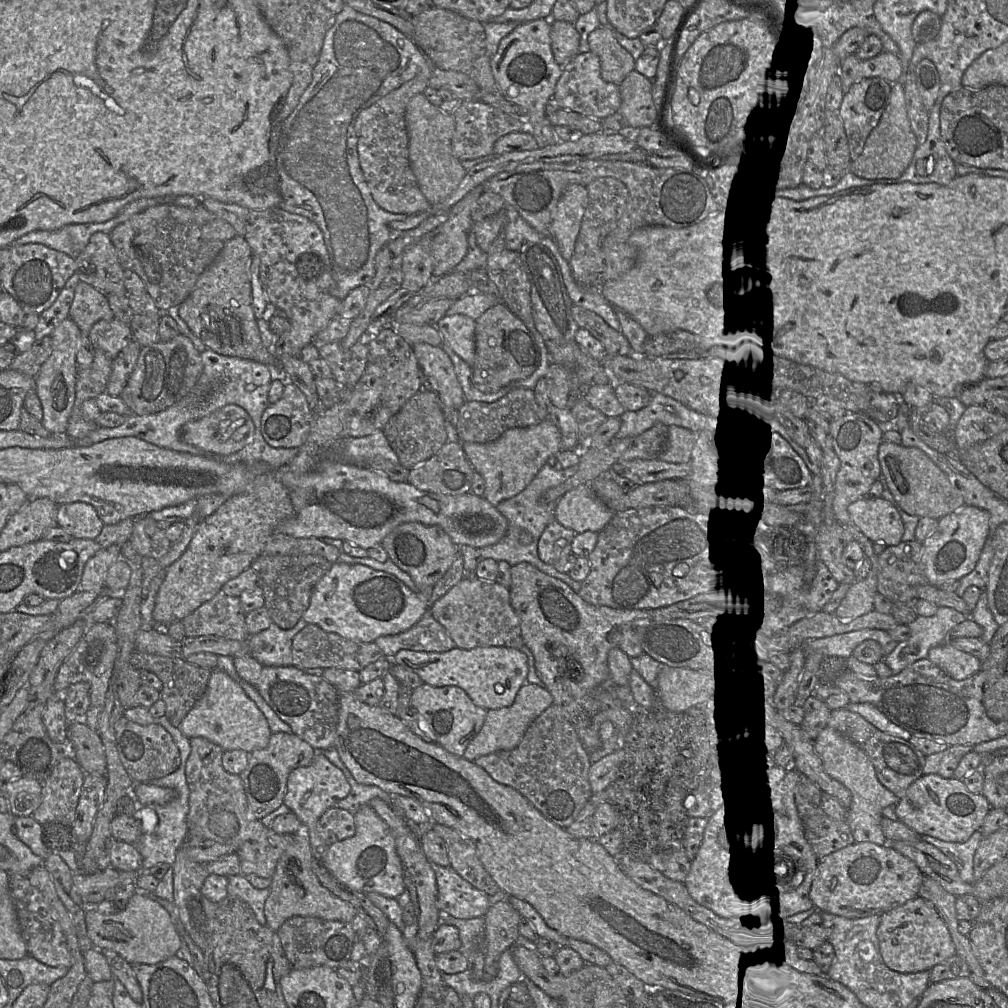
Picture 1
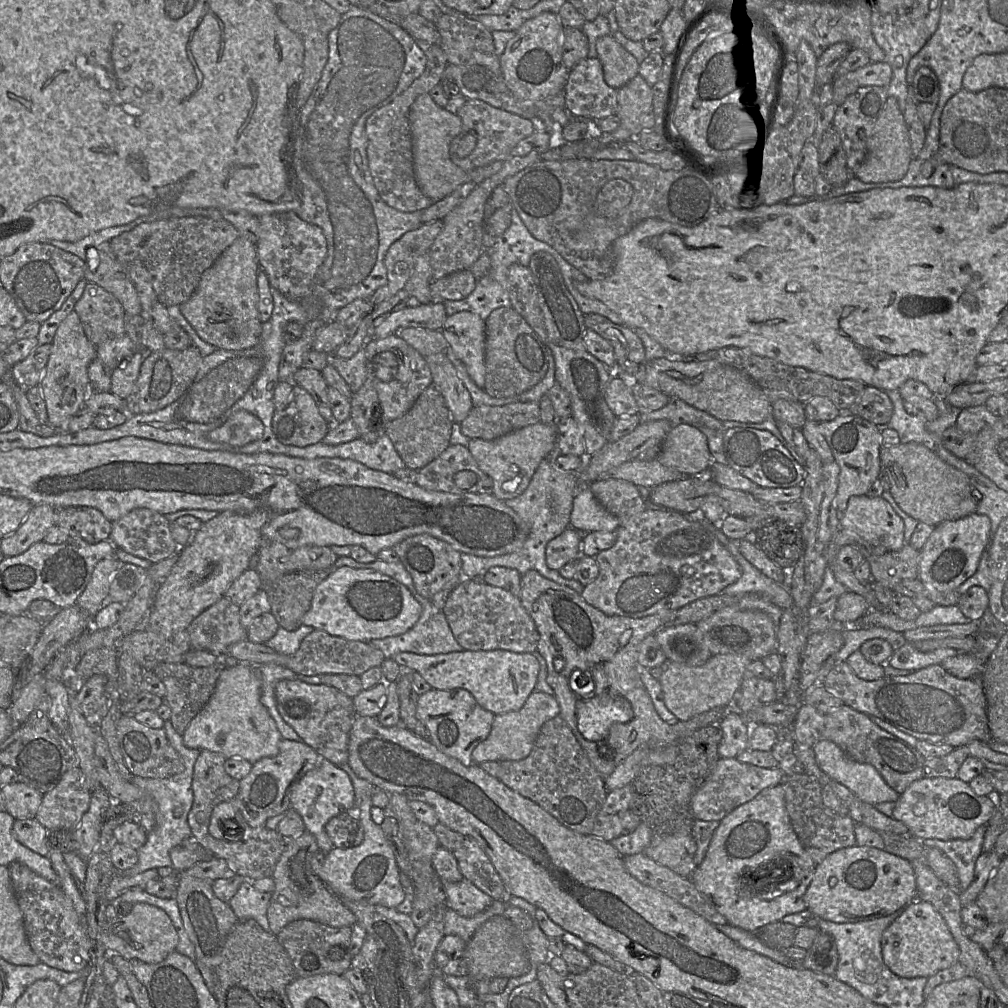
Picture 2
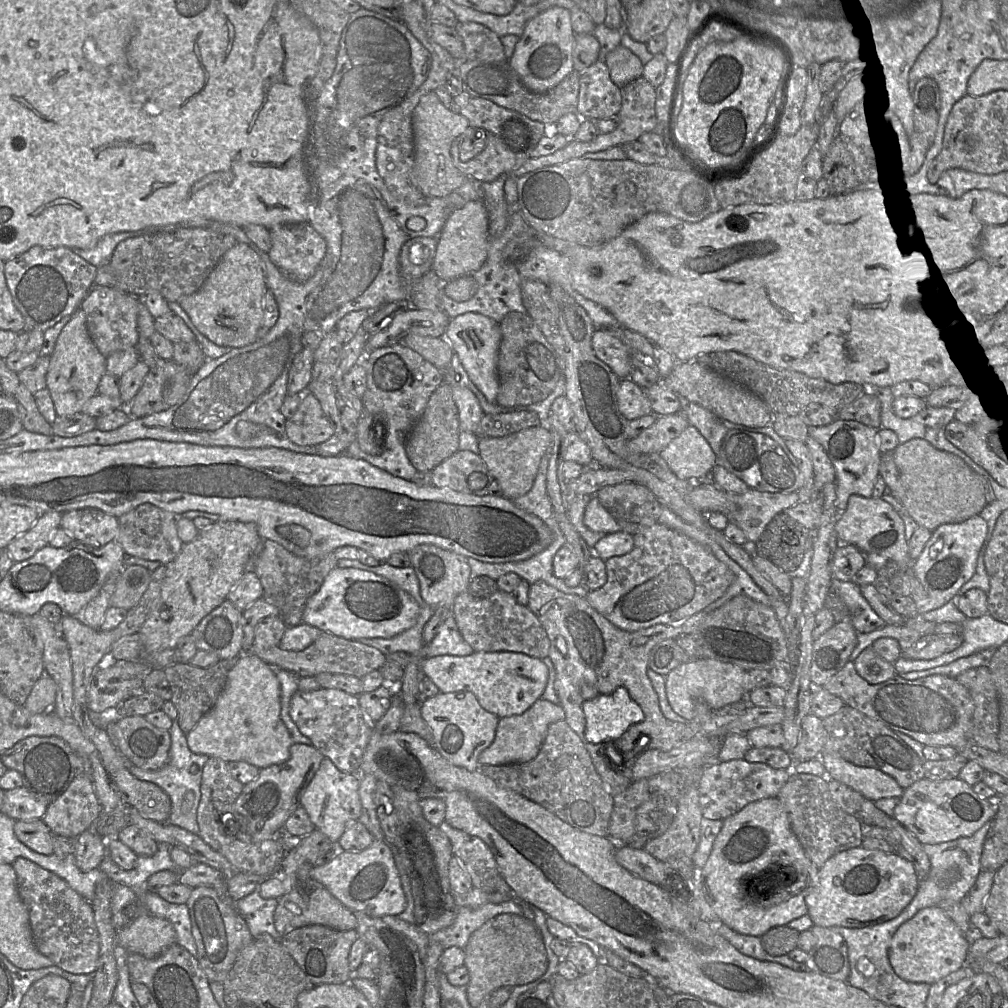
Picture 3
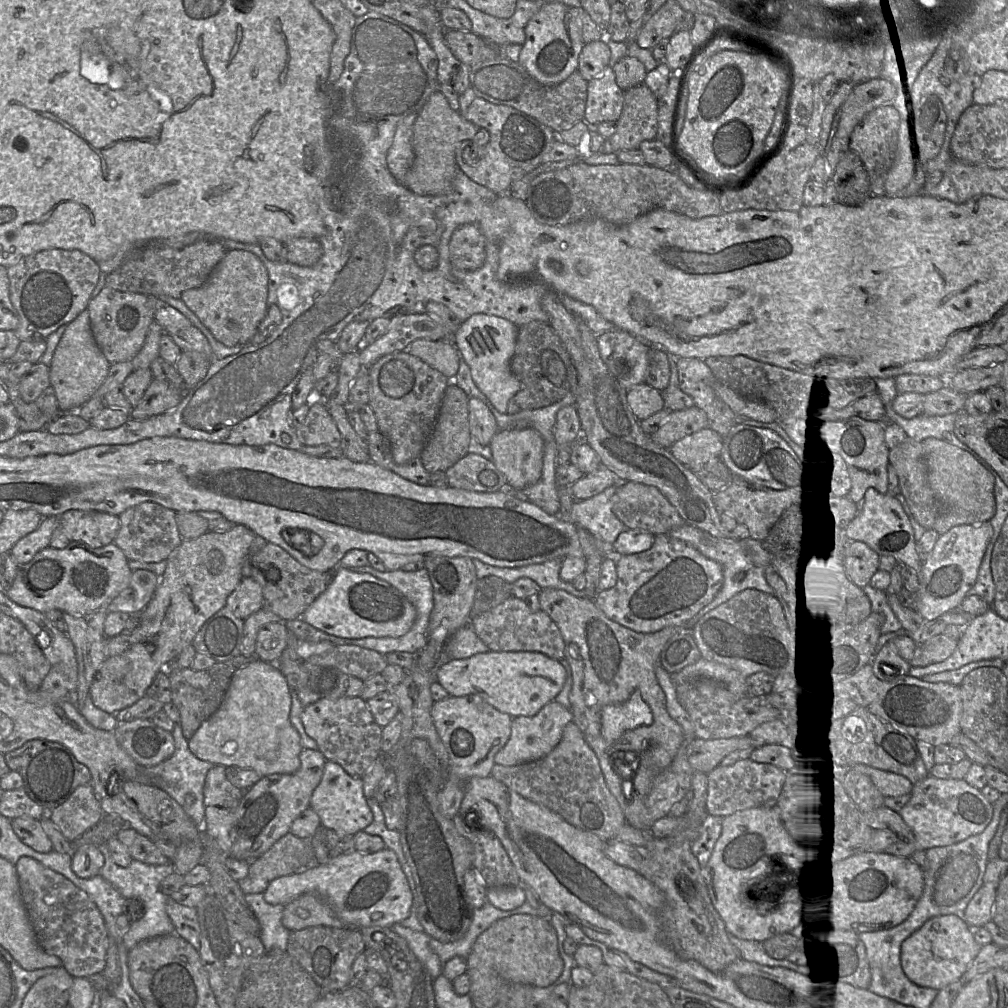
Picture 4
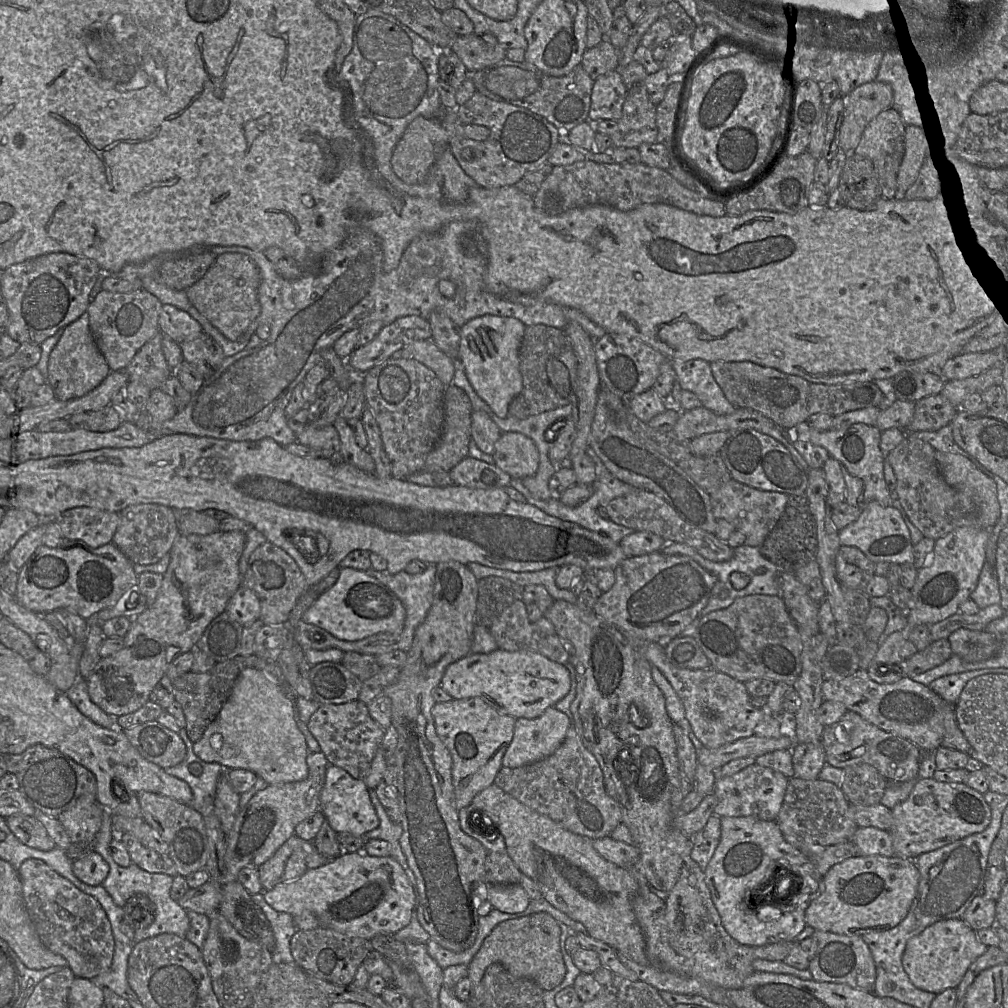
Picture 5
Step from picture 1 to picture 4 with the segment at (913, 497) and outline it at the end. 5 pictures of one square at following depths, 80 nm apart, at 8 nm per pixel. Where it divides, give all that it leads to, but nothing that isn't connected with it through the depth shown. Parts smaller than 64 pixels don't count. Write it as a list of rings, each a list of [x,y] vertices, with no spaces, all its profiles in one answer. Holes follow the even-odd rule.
[[[927,438],[922,441],[922,445],[924,459],[928,467],[930,487],[943,505],[943,511],[937,517],[932,529],[936,530],[938,534],[943,534],[956,525],[989,522],[996,512],[993,473],[985,468],[971,453],[944,440]]]

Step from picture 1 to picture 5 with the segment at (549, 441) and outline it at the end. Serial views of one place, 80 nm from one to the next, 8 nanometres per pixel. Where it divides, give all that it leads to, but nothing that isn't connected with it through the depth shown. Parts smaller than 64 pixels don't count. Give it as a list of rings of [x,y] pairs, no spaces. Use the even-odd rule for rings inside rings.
[[[502,432],[494,446],[494,464],[511,476],[523,479],[538,470],[539,453],[529,437],[518,432]]]

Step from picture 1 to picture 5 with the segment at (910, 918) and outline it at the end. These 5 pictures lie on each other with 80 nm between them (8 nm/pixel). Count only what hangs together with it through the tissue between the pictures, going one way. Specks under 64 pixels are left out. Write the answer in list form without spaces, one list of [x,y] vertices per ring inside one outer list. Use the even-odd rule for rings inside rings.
[[[962,918],[948,919],[928,926],[909,939],[902,956],[902,965],[912,984],[935,994],[949,988],[956,989],[970,965],[987,950],[976,932]]]

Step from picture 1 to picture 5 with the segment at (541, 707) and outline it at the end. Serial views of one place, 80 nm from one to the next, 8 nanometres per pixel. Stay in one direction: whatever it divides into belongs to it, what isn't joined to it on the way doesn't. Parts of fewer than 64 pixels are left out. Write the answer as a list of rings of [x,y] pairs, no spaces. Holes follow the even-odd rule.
[[[555,706],[548,707],[537,718],[516,719],[514,737],[502,765],[517,768],[550,756],[562,744],[571,725],[572,719]]]

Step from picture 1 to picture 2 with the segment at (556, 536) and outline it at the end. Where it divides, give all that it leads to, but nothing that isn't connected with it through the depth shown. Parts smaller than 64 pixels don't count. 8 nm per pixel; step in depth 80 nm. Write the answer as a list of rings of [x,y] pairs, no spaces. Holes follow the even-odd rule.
[[[567,527],[559,536],[550,540],[545,550],[547,566],[559,571],[568,562],[582,556],[582,539],[577,530]]]

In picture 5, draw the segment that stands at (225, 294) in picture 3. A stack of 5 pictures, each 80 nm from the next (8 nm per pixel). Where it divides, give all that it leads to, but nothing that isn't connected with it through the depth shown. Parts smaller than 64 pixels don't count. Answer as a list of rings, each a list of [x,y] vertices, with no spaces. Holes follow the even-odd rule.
[[[223,253],[206,274],[186,289],[191,304],[228,340],[236,341],[259,316],[258,288],[261,282],[257,264],[242,253]]]

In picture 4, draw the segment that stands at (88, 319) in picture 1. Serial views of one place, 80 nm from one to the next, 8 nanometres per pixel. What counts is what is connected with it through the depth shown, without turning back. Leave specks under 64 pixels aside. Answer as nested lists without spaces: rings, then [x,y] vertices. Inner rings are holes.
[[[104,287],[87,305],[95,342],[110,364],[132,361],[142,348],[149,327],[154,321],[158,297],[132,292],[120,292]]]

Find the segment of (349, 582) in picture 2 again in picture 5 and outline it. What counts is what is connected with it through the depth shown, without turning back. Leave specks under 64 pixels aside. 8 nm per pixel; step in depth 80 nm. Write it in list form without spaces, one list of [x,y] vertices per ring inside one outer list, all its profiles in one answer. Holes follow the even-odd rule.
[[[342,567],[336,583],[317,598],[304,612],[301,620],[328,631],[338,639],[357,641],[377,633],[400,633],[405,619],[406,609],[389,587],[365,571]]]

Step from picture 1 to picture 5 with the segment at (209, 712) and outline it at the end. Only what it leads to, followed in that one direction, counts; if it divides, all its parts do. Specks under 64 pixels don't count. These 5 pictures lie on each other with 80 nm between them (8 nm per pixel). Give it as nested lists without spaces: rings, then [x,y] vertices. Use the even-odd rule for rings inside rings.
[[[245,668],[239,674],[226,703],[201,739],[193,743],[193,750],[205,762],[219,763],[230,769],[250,770],[269,785],[298,782],[308,776],[306,758],[309,750],[295,720],[295,702],[264,672],[255,668]]]

